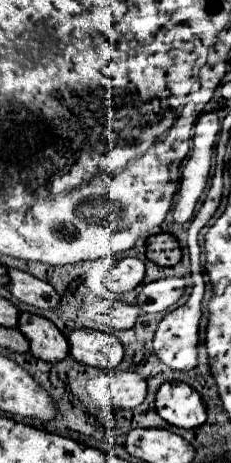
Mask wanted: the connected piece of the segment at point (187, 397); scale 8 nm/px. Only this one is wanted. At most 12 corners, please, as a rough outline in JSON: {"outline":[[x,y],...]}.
{"outline":[[183,381],[157,389],[155,409],[169,425],[205,423],[205,401]]}

